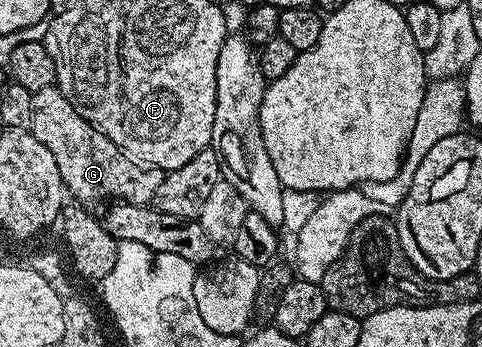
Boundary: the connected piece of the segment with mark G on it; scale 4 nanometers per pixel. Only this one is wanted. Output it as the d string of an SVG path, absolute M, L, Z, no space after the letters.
M59 87L34 92L33 118L29 130L37 142L49 146L49 154L53 154L57 161L57 170L61 170L63 187L70 195L72 192L76 196L72 196L76 201L87 206L95 206L91 204L99 204L107 199L143 205L150 205L154 201L157 186L161 186L165 175L163 169L152 168L122 152L101 130L77 114Z

